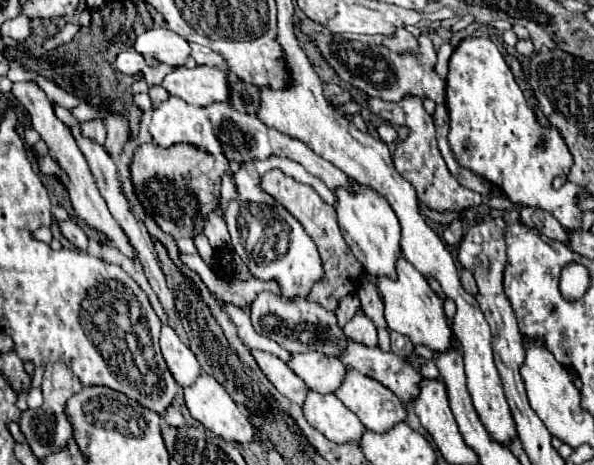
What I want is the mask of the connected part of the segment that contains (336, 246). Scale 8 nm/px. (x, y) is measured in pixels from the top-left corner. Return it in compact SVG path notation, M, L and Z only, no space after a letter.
M270 170L268 174L264 174L262 182L260 182L262 190L266 190L278 204L282 204L306 230L306 234L314 240L314 244L318 246L320 258L322 258L322 266L324 266L324 276L314 282L308 300L320 304L322 308L334 312L338 308L338 302L348 296L354 294L360 288L360 280L364 278L364 268L360 266L358 258L352 254L352 250L348 248L346 240L342 238L338 220L336 220L336 210L332 206L328 206L312 186L308 184L300 184L290 176L284 176L284 172L280 170Z

